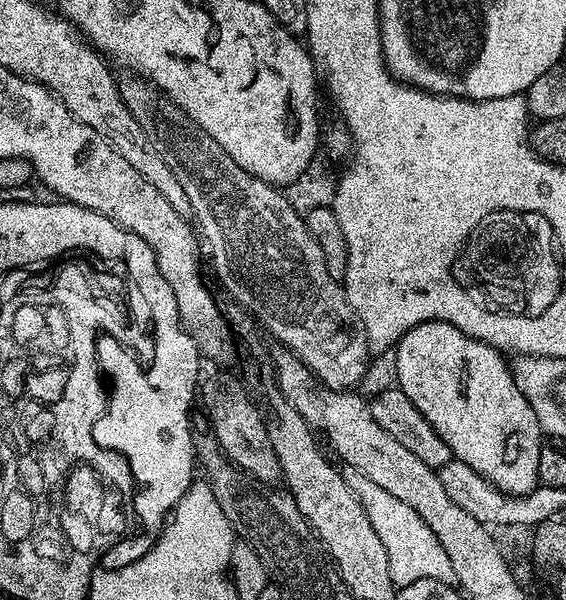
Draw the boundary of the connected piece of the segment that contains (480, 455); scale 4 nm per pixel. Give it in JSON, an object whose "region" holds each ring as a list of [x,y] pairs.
{"region":[[[431,320],[414,326],[394,349],[396,355],[395,383],[418,406],[418,411],[438,430],[438,438],[450,446],[455,459],[466,462],[470,470],[482,474],[495,488],[509,496],[527,496],[540,484],[538,454],[542,447],[540,423],[530,410],[530,402],[518,390],[509,361],[499,348],[462,334],[446,322]]]}

